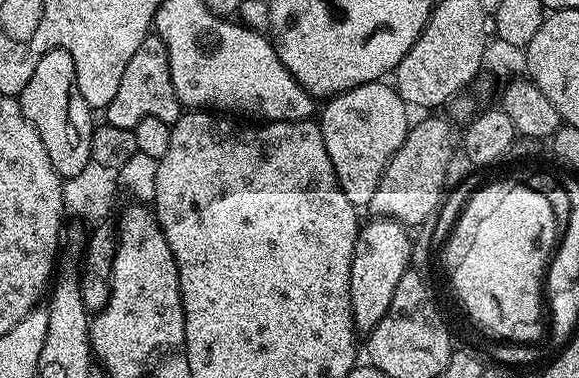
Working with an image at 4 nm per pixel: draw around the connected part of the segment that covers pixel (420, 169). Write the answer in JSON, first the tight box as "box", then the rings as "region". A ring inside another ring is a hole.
{"box":[369,113,457,229],"region":[[[439,113],[428,115],[431,115],[428,119],[423,119],[420,123],[412,122],[408,126],[405,141],[401,149],[393,153],[389,165],[385,165],[385,173],[381,173],[381,185],[377,185],[377,193],[373,193],[373,201],[369,204],[372,216],[398,219],[408,229],[416,229],[438,212],[445,198],[443,186],[447,183],[447,170],[451,167],[451,158],[457,155],[457,131],[451,128],[450,121],[442,119]]]}

